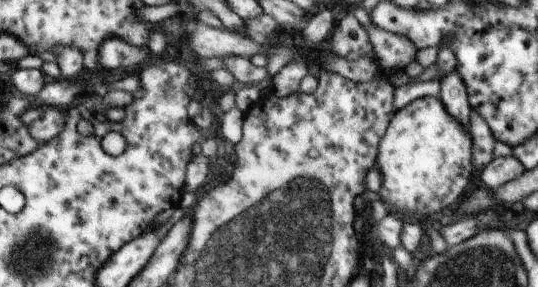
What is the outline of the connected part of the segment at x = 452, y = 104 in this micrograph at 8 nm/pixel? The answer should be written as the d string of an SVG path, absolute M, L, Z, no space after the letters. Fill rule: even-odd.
M452 70L448 76L442 78L440 86L439 98L447 107L448 114L452 114L452 118L456 118L464 128L469 128L472 107L464 78L460 78L456 70Z

